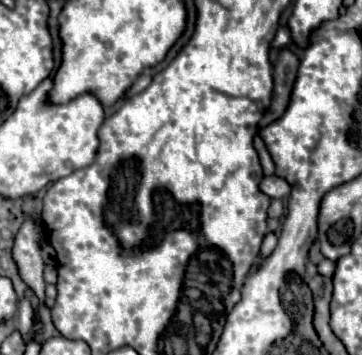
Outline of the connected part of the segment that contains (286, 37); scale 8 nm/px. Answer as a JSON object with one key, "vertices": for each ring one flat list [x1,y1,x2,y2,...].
{"vertices":[[280,26,276,31,271,47,283,48,286,47,291,41,292,39,291,39,291,33,289,28,287,26]]}

